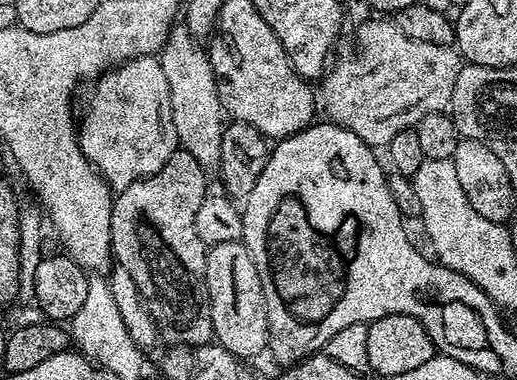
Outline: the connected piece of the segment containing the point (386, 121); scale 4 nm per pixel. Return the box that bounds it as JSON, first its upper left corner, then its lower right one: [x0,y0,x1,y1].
[321,17,461,149]

